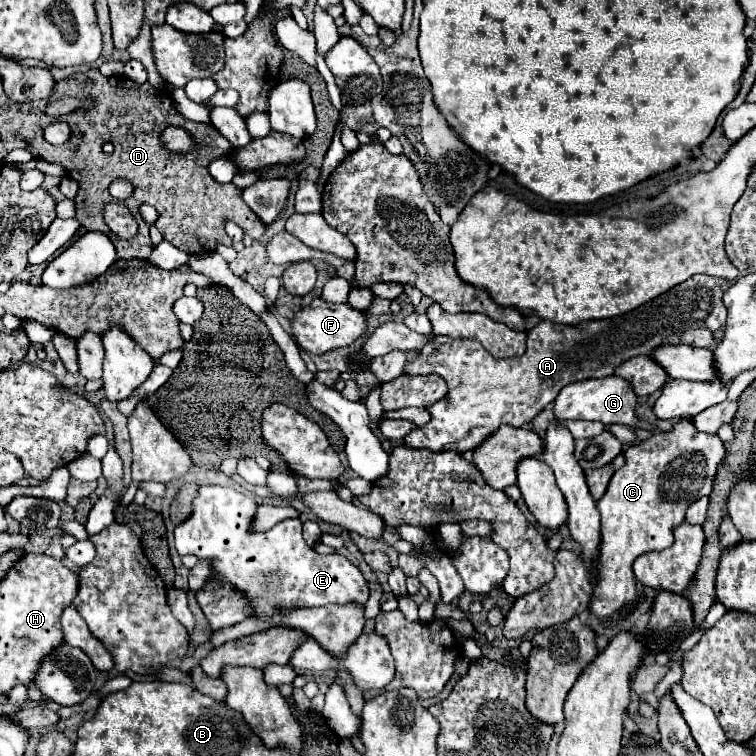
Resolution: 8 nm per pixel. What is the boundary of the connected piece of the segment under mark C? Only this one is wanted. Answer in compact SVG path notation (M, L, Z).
M683 418L683 420L679 420L669 432L655 432L651 438L647 438L647 440L643 440L643 442L635 442L635 444L631 444L629 448L623 450L625 464L623 464L619 470L615 470L615 474L613 474L613 478L611 478L611 482L609 482L609 488L607 488L607 492L605 492L605 496L597 502L597 508L599 508L599 512L601 512L601 540L603 540L603 542L601 542L601 552L599 552L599 558L597 558L597 568L599 568L599 570L597 570L597 572L599 572L599 574L597 574L597 582L599 582L599 584L595 584L595 588L593 588L593 600L591 600L591 612L593 612L595 616L609 616L609 614L617 612L623 604L635 600L635 576L633 576L633 570L631 570L635 558L637 558L639 554L645 554L645 552L651 552L651 550L665 550L667 546L673 544L673 528L679 526L679 524L685 520L685 510L687 510L687 506L689 506L693 500L699 500L701 496L709 496L709 494L711 494L711 490L713 490L713 478L715 478L715 474L717 474L717 466L719 466L719 462L723 460L723 456L725 456L725 446L723 446L723 442L719 440L719 436L717 436L717 434L703 434L703 432L695 430L691 418Z

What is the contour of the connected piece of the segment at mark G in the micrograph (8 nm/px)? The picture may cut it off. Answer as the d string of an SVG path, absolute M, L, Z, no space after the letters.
M607 376L601 380L581 380L575 384L567 384L559 396L555 398L555 418L557 420L597 420L605 426L609 424L629 424L637 426L635 418L635 406L637 396L631 388L631 384L625 378L619 376Z

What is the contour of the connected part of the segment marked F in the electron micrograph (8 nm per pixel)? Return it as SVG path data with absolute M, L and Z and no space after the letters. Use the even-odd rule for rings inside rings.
M315 298L309 306L301 308L293 318L293 334L295 342L311 354L325 354L335 348L345 348L353 344L367 332L365 312L351 308L349 304L327 304L321 298Z

